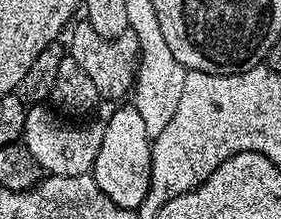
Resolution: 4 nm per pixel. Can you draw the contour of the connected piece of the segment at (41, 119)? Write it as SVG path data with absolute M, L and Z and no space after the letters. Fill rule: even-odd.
M32 105L26 113L23 144L40 166L41 172L48 175L75 175L89 174L98 157L98 148L102 146L102 133L104 123L88 123L85 127L75 127L75 122L69 121L65 116L57 113L48 105Z

